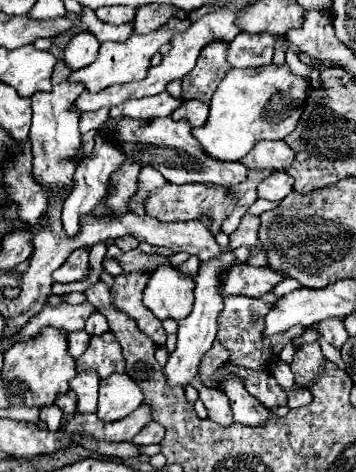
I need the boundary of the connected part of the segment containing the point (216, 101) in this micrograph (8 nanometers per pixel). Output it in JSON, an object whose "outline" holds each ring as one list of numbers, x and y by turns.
{"outline":[[260,67,260,69,230,69,228,75,218,85,216,93,210,101,210,115,202,127,194,127,192,135,198,139,202,151,218,161,240,161,244,155,252,151,252,147,262,139,284,139,296,127,296,119,300,119,302,103,306,95,306,81,290,73,284,67]]}

